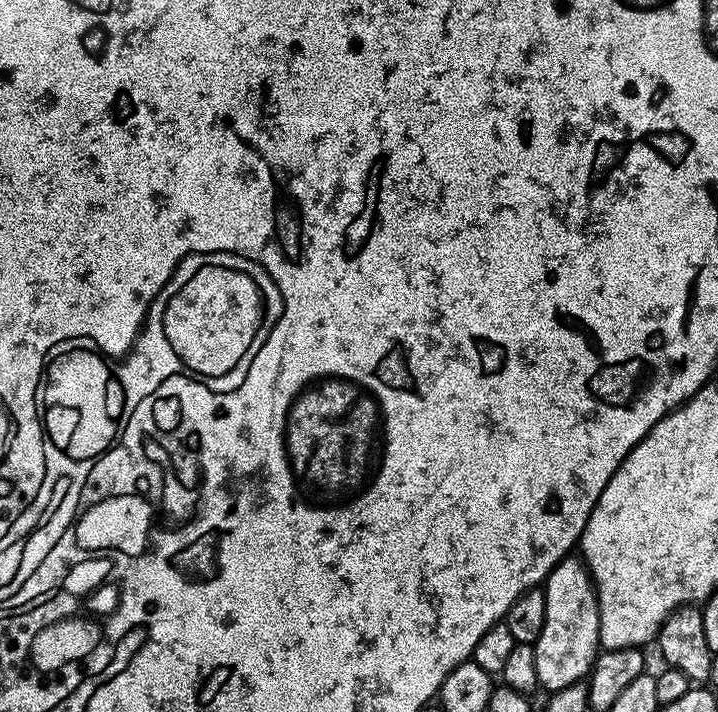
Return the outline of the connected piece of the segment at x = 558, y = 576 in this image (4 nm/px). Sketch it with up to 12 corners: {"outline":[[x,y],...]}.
{"outline":[[583,559],[560,560],[542,587],[538,685],[581,683],[601,651]]}

